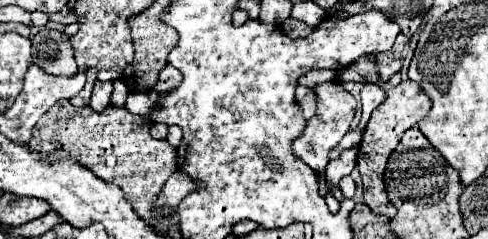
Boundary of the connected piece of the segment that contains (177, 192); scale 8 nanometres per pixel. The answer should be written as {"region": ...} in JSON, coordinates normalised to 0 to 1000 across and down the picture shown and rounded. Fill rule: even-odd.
{"region":[[[359,715],[346,757],[334,774],[326,824],[322,824],[322,849],[318,849],[318,908],[322,916],[338,916],[326,900],[330,866],[363,866],[371,833],[379,833],[391,799],[395,799],[400,766],[371,715]]]}

